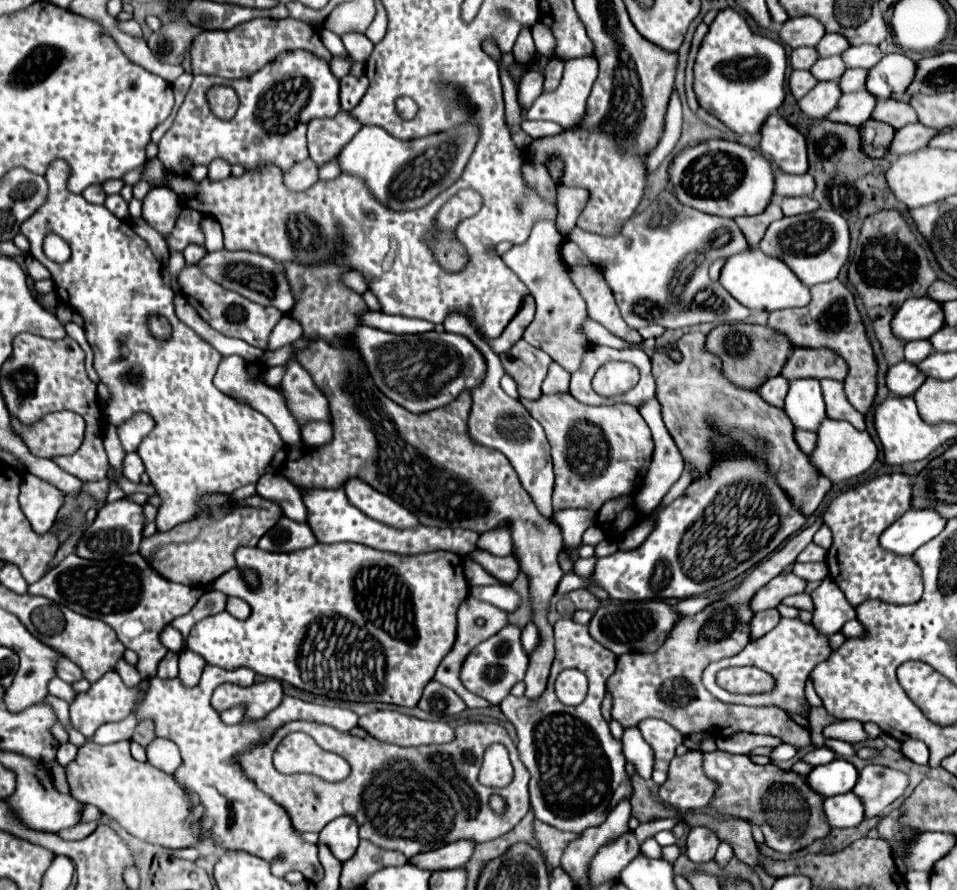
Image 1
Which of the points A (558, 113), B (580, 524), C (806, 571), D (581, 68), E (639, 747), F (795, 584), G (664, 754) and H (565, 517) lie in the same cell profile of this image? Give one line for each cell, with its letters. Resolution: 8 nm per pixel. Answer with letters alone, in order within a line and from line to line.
A D
B H
C
E
F
G

